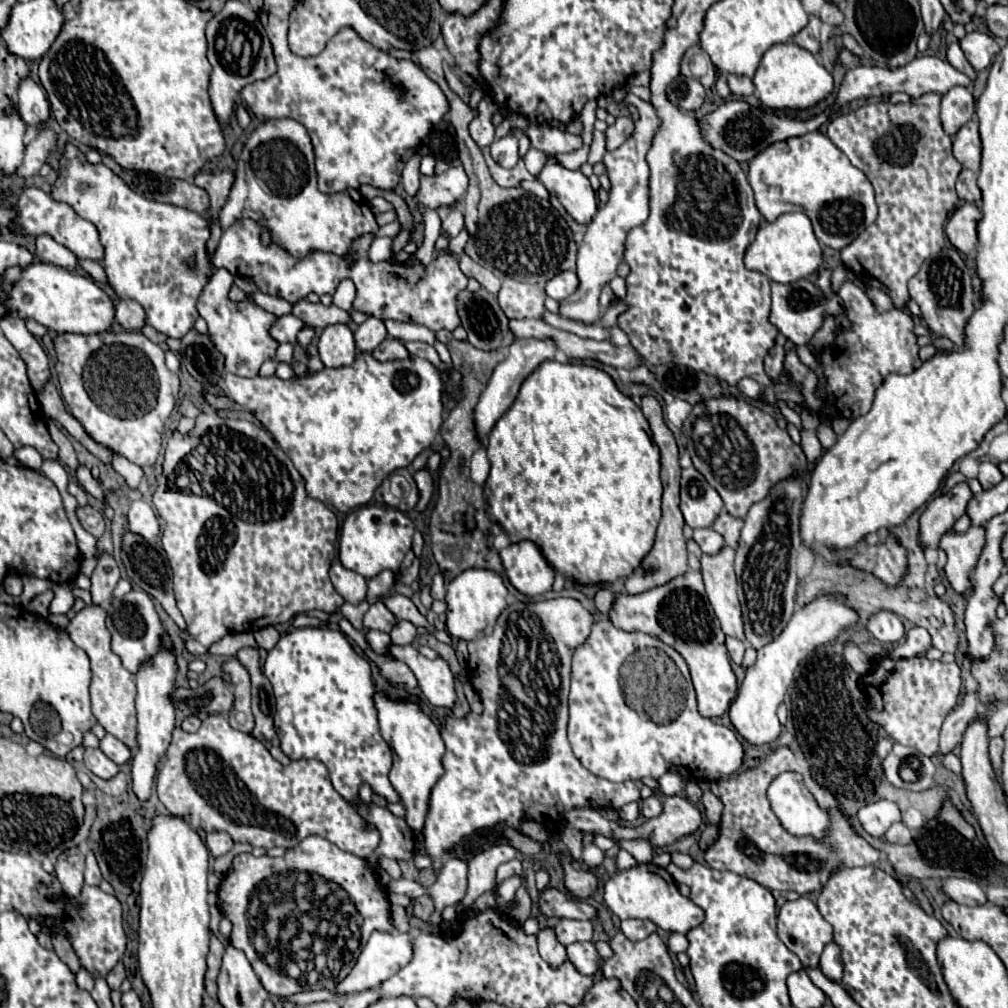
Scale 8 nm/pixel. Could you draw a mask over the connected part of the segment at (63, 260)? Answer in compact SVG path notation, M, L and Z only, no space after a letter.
M50 235L36 237L36 253L42 261L48 261L52 265L58 265L70 271L76 267L76 255L68 247L54 241Z

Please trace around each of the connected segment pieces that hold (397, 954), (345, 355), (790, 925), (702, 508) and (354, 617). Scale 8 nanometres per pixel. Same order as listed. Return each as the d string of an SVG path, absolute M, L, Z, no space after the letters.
M372 933L366 947L362 949L358 963L354 965L354 969L332 989L332 993L338 995L350 995L350 993L360 993L360 991L368 991L368 989L376 989L382 981L386 981L388 977L392 977L394 973L398 973L408 961L412 959L412 943L410 937L406 933Z
M344 323L328 325L324 329L324 333L320 335L318 353L320 353L320 359L326 367L350 365L358 355L352 329Z
M810 899L786 901L778 911L778 937L798 955L802 967L818 967L820 953L832 941L832 925Z
M694 467L682 471L682 485L680 485L680 509L684 521L696 527L710 527L712 521L718 517L722 509L722 499L714 487L698 473Z
M364 600L360 605L350 605L350 603L344 603L340 607L340 611L344 613L344 617L357 629L363 629L363 616L369 609L370 604Z

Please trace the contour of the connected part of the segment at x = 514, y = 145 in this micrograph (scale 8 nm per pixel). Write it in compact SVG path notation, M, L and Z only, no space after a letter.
M508 135L508 137L494 141L490 145L490 151L492 151L494 161L506 169L512 169L520 159L518 157L518 139L514 135Z

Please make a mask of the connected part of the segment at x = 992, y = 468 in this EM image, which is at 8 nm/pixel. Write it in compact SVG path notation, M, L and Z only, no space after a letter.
M982 461L980 463L980 471L978 471L978 481L982 483L982 487L984 489L990 489L992 485L996 485L996 483L1000 483L1002 481L1002 473L1000 473L1000 469L998 469L998 465L996 463L990 463L990 461Z

